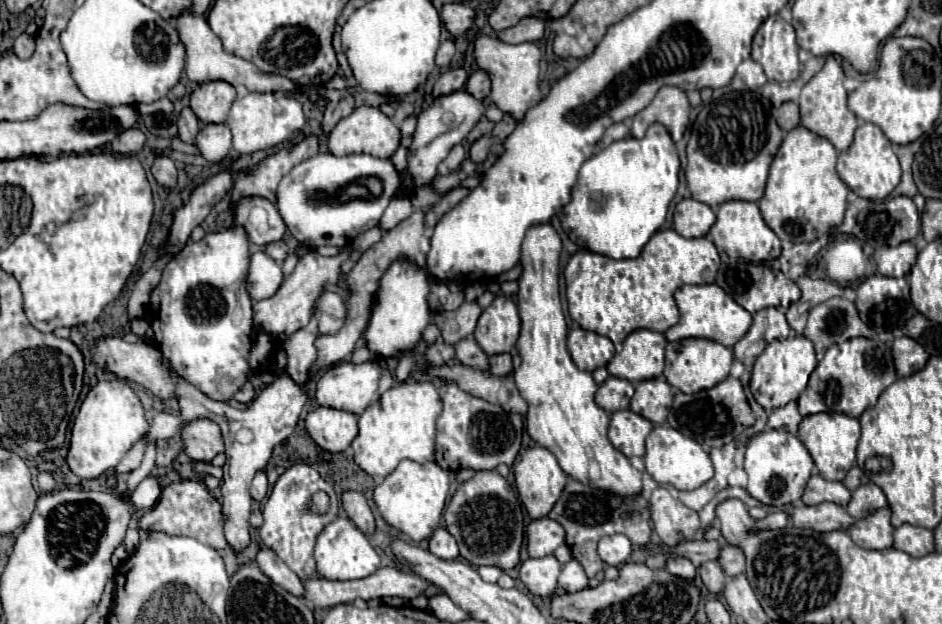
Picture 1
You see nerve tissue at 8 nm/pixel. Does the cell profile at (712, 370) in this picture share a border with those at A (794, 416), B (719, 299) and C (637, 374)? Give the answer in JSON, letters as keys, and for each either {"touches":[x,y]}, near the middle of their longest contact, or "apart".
{"A":"apart","B":{"touches":[702,337]},"C":{"touches":[664,357]}}

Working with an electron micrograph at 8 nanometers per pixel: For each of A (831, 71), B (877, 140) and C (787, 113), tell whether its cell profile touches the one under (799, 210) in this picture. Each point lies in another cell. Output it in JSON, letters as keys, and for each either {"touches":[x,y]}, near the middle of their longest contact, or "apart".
{"A":{"touches":[819,135]},"B":{"touches":[840,179]},"C":{"touches":[791,129]}}

